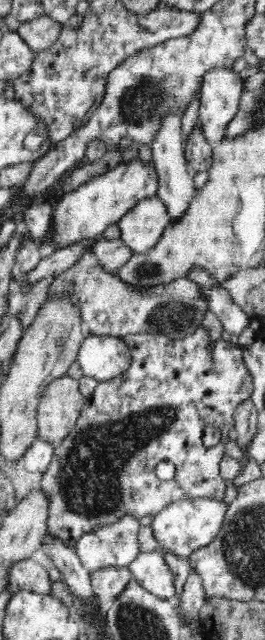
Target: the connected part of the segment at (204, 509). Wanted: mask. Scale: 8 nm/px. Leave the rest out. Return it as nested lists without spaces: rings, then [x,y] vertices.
[[[191,498],[177,499],[169,507],[159,512],[153,519],[153,532],[159,547],[174,554],[188,557],[193,550],[203,548],[213,542],[223,528],[228,512],[227,502],[223,499]]]

